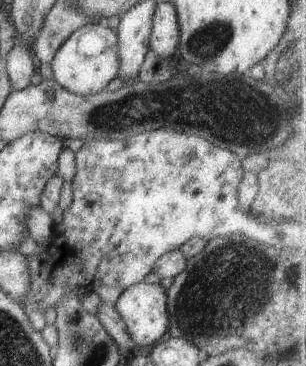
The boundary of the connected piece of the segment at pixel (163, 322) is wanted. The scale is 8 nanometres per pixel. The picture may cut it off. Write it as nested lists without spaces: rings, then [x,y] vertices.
[[[143,281],[126,287],[114,303],[129,337],[141,347],[151,347],[168,331],[166,291],[161,284]]]

